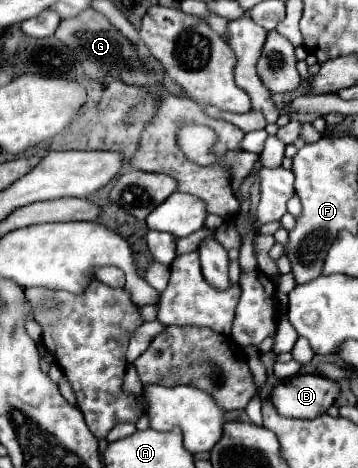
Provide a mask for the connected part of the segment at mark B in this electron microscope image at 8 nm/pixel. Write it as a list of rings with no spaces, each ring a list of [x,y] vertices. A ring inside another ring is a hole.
[[[296,375],[280,381],[272,391],[272,403],[284,417],[314,419],[324,415],[340,395],[340,385],[322,375]]]

